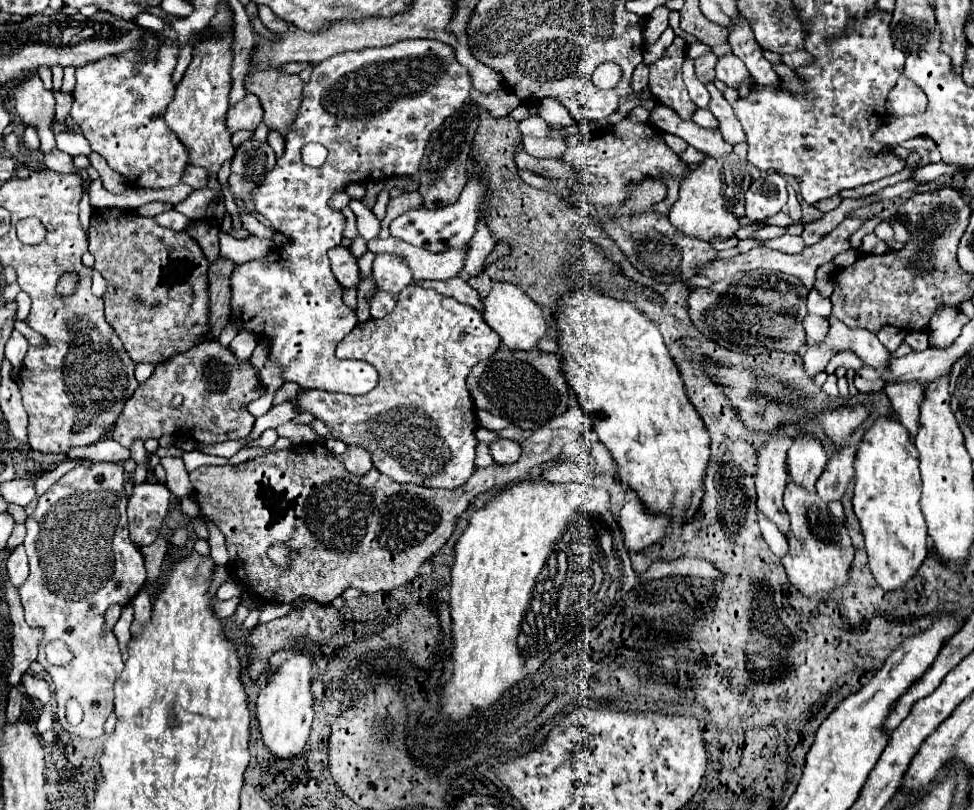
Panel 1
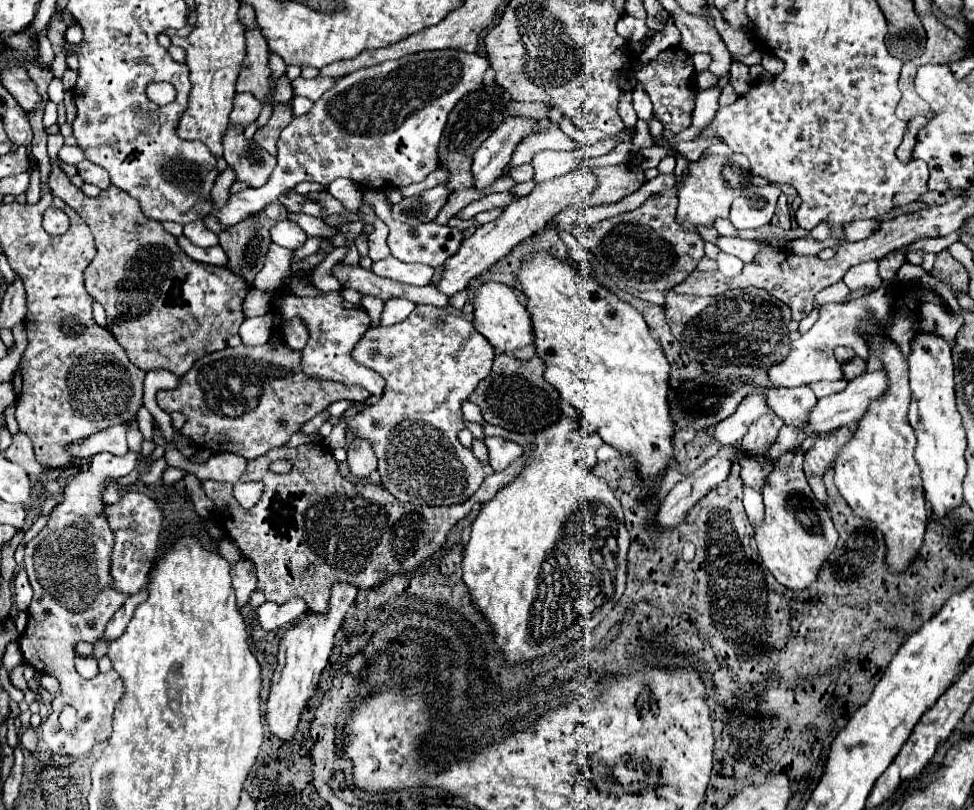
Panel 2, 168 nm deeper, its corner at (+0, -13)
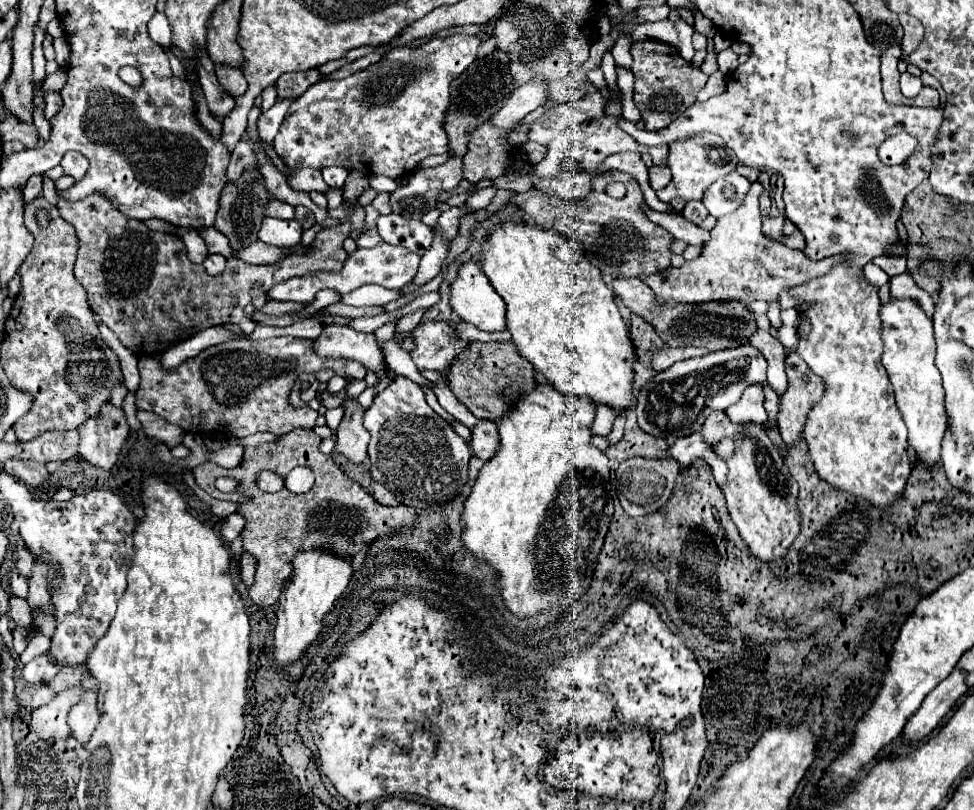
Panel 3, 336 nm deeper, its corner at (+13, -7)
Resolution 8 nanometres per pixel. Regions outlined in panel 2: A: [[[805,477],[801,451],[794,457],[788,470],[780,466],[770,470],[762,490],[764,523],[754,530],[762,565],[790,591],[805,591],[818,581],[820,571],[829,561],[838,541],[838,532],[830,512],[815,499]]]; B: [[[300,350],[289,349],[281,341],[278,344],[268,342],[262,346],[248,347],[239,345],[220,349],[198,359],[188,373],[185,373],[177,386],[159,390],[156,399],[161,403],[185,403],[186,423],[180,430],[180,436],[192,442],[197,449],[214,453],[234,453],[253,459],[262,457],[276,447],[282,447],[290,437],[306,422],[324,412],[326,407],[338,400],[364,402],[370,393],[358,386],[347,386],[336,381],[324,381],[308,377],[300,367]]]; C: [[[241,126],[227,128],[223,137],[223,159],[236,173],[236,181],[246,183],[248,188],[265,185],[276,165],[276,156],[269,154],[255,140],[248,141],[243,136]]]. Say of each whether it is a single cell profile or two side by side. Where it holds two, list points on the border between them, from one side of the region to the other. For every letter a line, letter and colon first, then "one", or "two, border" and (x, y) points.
A: one
B: one
C: one

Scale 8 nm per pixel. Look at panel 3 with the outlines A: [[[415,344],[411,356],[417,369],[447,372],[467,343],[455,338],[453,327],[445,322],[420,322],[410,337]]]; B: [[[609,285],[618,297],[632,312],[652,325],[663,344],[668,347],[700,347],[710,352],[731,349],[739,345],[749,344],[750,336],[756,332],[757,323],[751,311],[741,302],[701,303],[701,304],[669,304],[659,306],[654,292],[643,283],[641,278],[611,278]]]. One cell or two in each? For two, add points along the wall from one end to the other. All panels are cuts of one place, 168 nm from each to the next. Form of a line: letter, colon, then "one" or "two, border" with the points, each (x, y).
A: one
B: one

